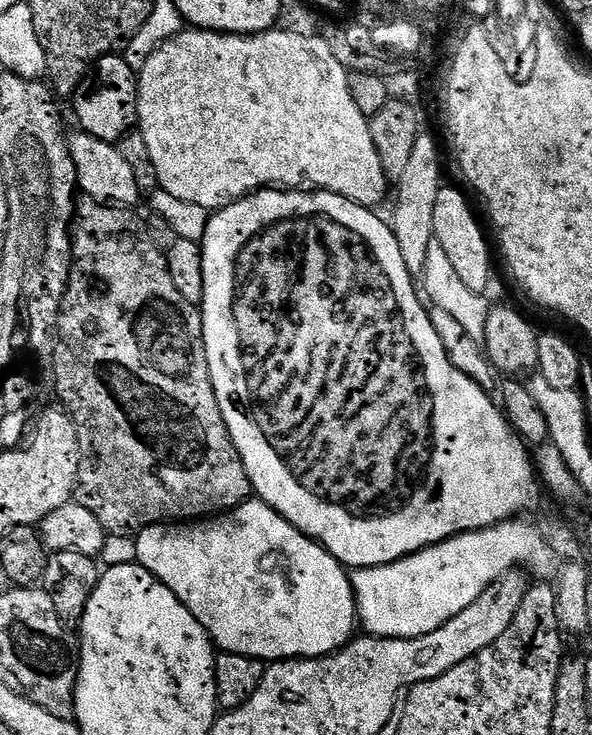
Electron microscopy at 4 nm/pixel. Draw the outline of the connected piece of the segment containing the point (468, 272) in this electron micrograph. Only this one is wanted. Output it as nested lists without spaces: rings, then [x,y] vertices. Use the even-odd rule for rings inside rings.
[[[441,187],[438,202],[434,202],[434,240],[446,250],[446,258],[450,258],[454,270],[458,270],[458,278],[474,290],[474,294],[488,296],[496,284],[496,276],[492,273],[492,256],[488,253],[488,240],[468,205],[468,200],[456,188]]]

